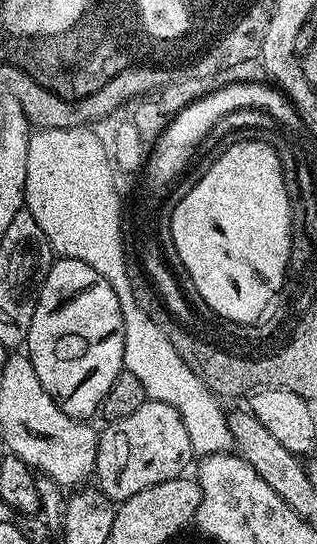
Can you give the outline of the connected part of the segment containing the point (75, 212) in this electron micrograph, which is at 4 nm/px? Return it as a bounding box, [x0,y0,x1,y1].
[23,127,232,456]

